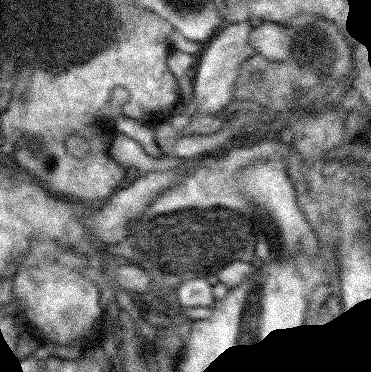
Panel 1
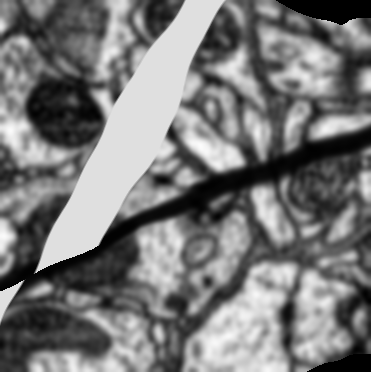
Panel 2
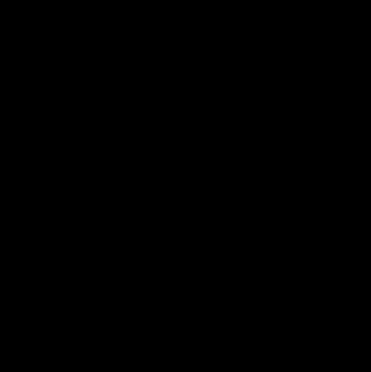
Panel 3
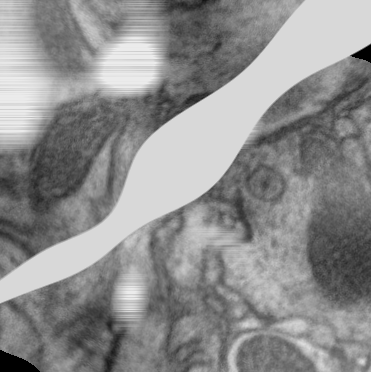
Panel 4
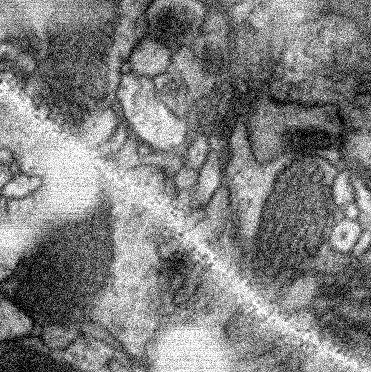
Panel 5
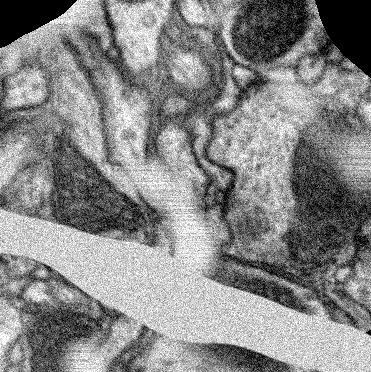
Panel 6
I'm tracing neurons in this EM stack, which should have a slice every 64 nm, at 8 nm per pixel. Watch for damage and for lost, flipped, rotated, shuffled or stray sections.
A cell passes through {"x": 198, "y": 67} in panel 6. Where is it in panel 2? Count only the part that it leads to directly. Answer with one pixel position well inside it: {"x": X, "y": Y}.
{"x": 232, "y": 127}

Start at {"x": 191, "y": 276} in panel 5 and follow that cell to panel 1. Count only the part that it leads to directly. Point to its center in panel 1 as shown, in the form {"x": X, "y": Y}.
{"x": 77, "y": 146}

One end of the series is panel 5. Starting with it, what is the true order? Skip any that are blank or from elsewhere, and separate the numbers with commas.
5, 1, 2, 4, 6

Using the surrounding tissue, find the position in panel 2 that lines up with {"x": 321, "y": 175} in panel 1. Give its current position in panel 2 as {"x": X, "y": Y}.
{"x": 341, "y": 84}

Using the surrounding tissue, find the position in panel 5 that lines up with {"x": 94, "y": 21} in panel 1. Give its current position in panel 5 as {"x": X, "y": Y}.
{"x": 79, "y": 228}

